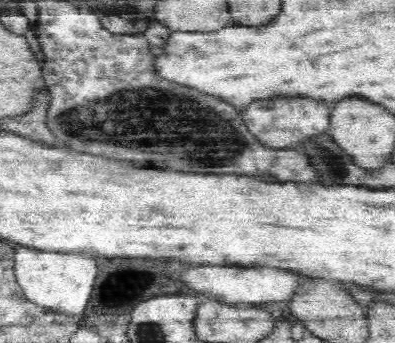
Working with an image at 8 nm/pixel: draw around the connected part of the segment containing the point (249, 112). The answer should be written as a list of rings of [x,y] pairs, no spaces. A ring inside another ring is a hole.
[[[277,96],[271,100],[251,100],[251,104],[247,104],[243,110],[243,122],[263,144],[279,148],[294,147],[293,144],[313,136],[315,132],[329,130],[329,110],[331,104],[325,100],[315,100],[309,96]]]

